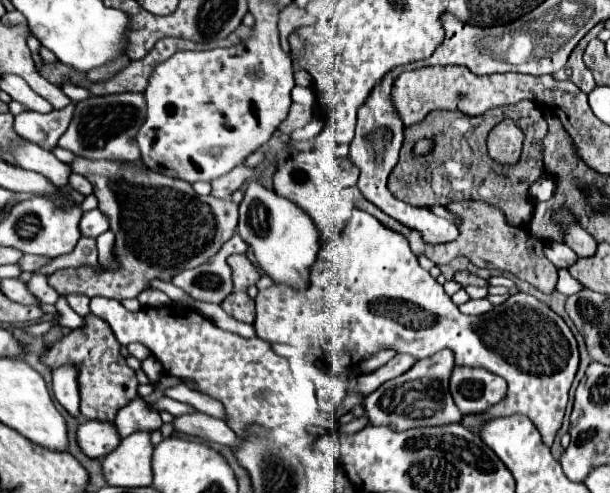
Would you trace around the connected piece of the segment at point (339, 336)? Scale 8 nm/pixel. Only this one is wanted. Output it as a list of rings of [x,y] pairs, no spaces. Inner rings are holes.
[[[353,209],[345,227],[329,243],[321,245],[319,257],[309,273],[309,285],[305,289],[297,291],[289,285],[275,283],[269,289],[259,291],[259,295],[255,297],[257,319],[255,319],[255,303],[245,291],[231,293],[221,303],[221,307],[237,321],[243,323],[255,321],[253,327],[259,339],[287,345],[313,343],[313,347],[321,347],[321,351],[327,353],[327,361],[337,367],[359,365],[361,361],[367,361],[373,353],[379,353],[381,349],[393,349],[395,353],[409,353],[415,355],[417,359],[425,359],[441,349],[449,349],[455,355],[457,367],[481,367],[507,381],[507,393],[503,401],[499,401],[497,405],[489,407],[483,413],[463,417],[463,425],[469,431],[479,433],[485,421],[519,413],[527,415],[533,421],[545,445],[551,447],[565,415],[571,383],[579,369],[577,341],[567,323],[545,303],[521,291],[511,295],[505,303],[497,305],[487,315],[481,317],[463,315],[451,301],[451,297],[447,297],[441,289],[443,287],[429,275],[429,271],[425,271],[419,265],[417,257],[411,253],[409,243],[403,235],[387,229],[373,215]]]

